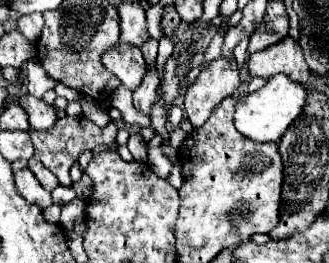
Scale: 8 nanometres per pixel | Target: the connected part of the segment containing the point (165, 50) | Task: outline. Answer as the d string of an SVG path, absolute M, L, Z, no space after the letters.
M162 38L159 41L158 55L157 55L156 61L158 64L160 83L162 82L164 62L166 61L166 58L168 58L173 53L173 50L174 50L174 44L169 39Z

